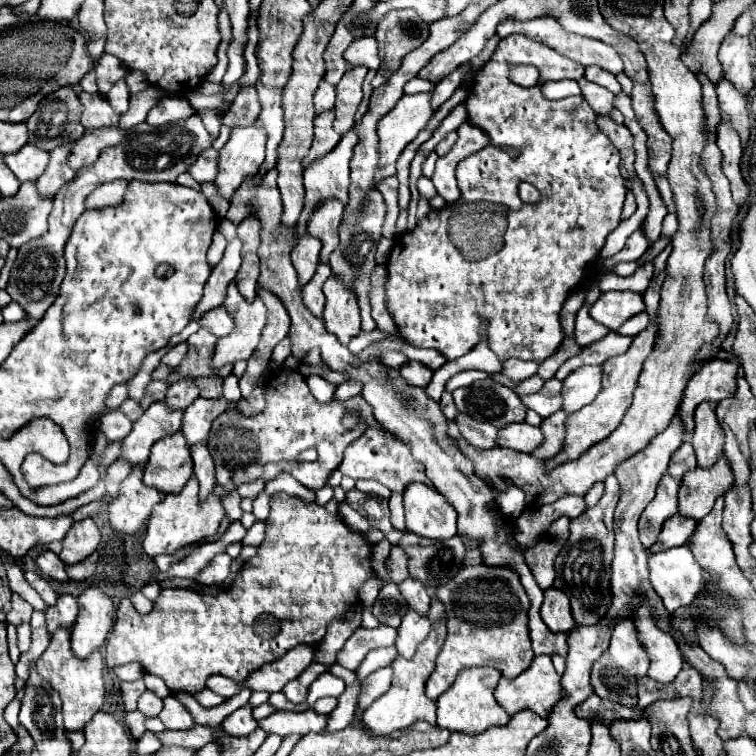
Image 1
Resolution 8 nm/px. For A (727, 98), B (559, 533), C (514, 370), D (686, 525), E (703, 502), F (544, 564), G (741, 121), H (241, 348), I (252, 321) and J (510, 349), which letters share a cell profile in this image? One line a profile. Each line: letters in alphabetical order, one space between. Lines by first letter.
A G
B F
C
D
E
H I
J

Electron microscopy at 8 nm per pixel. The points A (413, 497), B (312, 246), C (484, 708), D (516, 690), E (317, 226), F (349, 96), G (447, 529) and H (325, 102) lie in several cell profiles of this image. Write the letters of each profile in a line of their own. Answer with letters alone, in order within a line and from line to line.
A G
B
C
D
E
F
H

